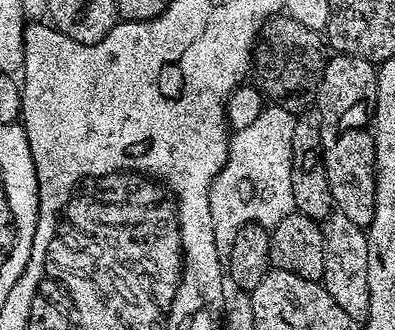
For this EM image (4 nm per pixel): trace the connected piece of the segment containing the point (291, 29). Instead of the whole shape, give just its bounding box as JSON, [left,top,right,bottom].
[254,17,330,113]

